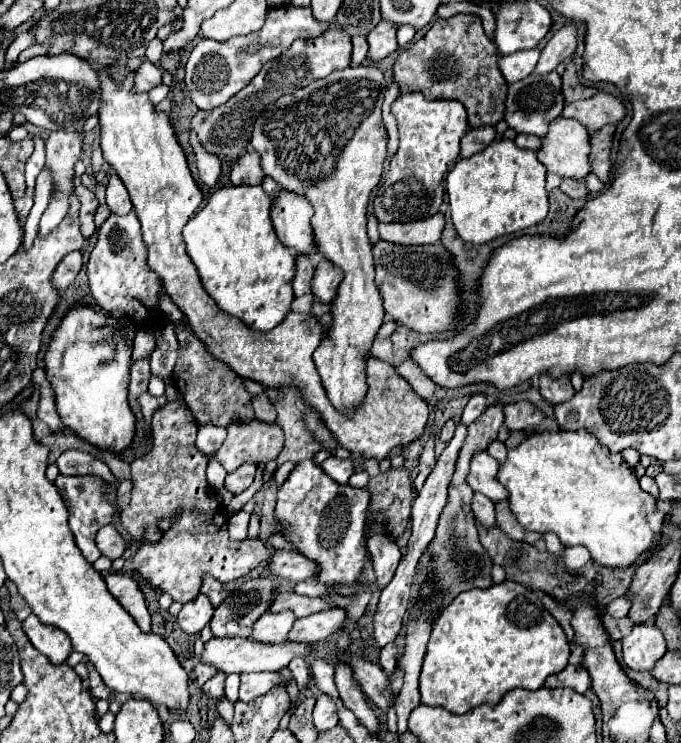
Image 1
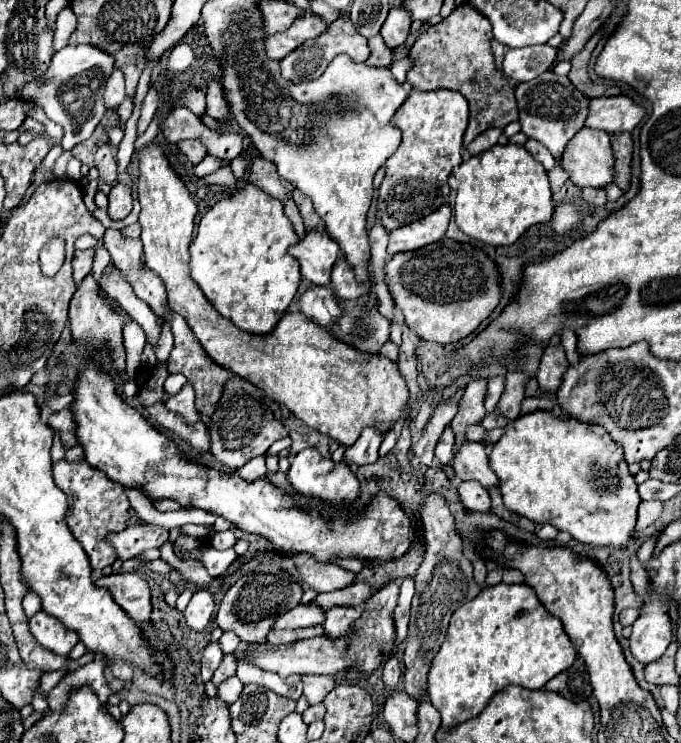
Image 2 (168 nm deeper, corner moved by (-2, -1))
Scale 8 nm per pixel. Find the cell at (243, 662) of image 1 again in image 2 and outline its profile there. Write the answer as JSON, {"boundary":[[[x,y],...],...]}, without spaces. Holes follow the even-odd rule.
{"boundary":[[[389,581],[383,585],[369,601],[365,601],[365,609],[361,617],[353,623],[353,633],[347,639],[329,639],[325,635],[301,639],[287,645],[267,645],[261,643],[253,653],[253,661],[265,669],[279,673],[281,677],[289,677],[293,673],[299,675],[337,675],[345,669],[355,669],[361,673],[373,673],[379,665],[383,665],[389,657],[393,657],[393,647],[397,645],[395,629],[393,629],[393,609],[397,607],[399,587]]]}

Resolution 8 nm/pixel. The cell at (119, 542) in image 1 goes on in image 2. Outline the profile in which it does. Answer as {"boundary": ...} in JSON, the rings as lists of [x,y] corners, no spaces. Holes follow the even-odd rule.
{"boundary":[[[137,523],[137,525],[129,525],[121,533],[113,533],[109,541],[113,543],[119,559],[127,561],[147,549],[161,549],[161,545],[169,541],[169,529],[159,525]]]}

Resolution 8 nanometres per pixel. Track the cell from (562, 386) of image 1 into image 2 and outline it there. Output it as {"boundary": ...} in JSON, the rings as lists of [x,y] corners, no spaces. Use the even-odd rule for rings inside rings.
{"boundary":[[[547,345],[539,363],[539,371],[537,371],[537,381],[543,393],[555,395],[561,383],[563,373],[567,371],[567,357],[561,345]]]}

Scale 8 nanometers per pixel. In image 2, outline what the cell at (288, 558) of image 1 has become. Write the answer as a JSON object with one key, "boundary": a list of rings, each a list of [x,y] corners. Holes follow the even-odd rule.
{"boundary":[[[315,561],[315,563],[303,565],[299,569],[301,569],[301,575],[303,575],[303,581],[319,593],[345,589],[345,587],[353,585],[355,577],[357,577],[353,571],[347,571],[347,569],[333,565],[333,563],[317,563]]]}

